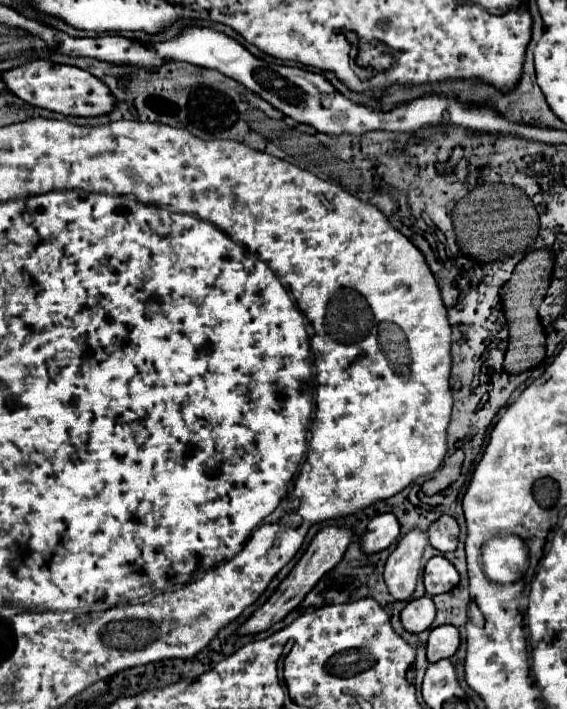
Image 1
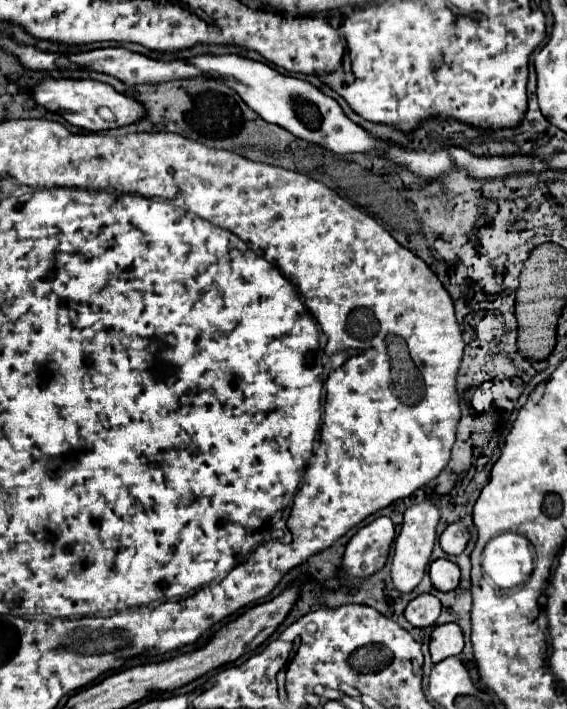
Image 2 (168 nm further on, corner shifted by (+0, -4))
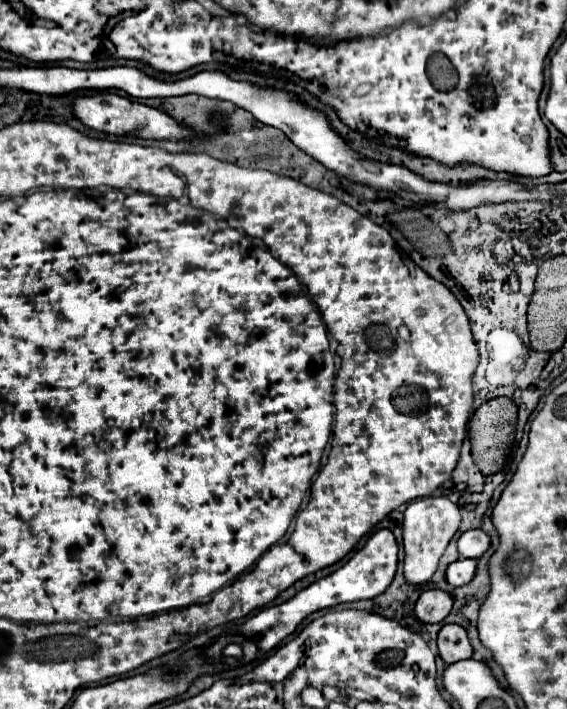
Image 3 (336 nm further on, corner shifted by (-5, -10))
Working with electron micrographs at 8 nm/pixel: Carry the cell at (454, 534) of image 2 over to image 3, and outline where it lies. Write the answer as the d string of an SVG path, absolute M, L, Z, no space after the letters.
M468 530L460 534L456 546L458 546L460 558L480 558L488 550L490 538L482 530Z

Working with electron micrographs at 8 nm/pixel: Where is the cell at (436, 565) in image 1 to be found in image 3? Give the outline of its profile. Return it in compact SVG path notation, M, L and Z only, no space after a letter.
M462 558L462 560L456 560L448 566L446 570L446 580L450 586L458 588L458 586L464 586L468 584L472 578L474 578L474 572L476 572L476 560L468 560L468 558Z

